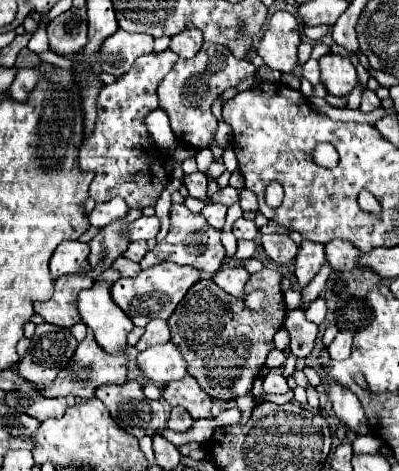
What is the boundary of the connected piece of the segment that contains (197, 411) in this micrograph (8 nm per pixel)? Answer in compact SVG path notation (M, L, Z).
M185 375L179 381L171 381L163 389L163 399L171 407L185 407L193 419L213 419L211 403L213 399L199 387L199 383Z

